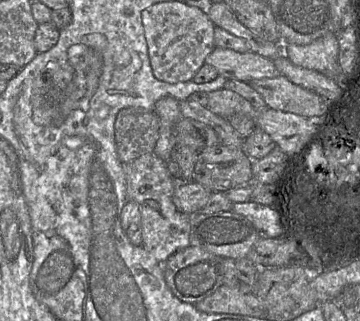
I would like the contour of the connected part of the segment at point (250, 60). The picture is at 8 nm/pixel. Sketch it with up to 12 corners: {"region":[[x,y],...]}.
{"region":[[215,47],[205,64],[247,83],[280,75],[271,59]]}

